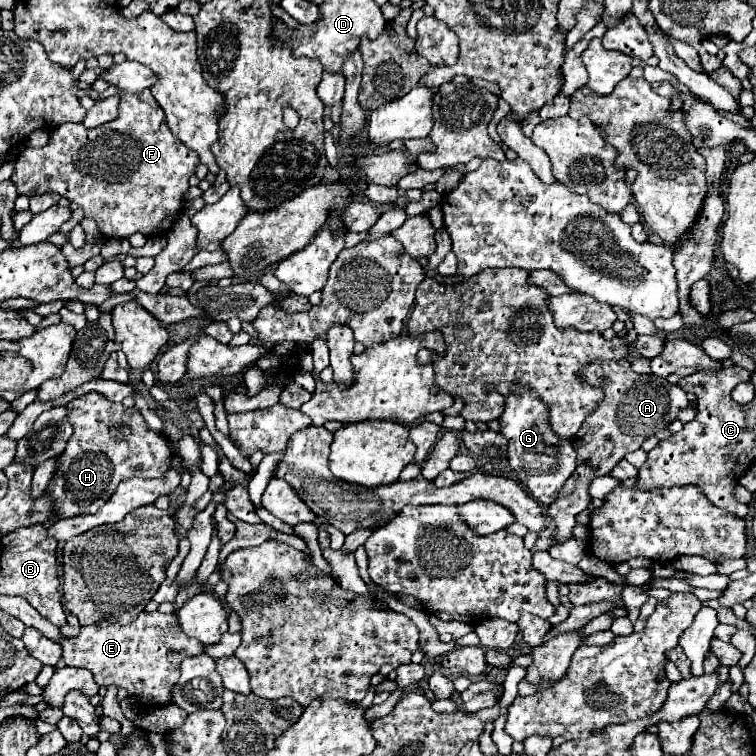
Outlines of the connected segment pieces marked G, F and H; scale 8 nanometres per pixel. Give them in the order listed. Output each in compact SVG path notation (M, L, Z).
M522 384L514 386L520 388L520 396L508 396L504 402L504 412L498 418L500 434L508 440L508 464L518 474L530 496L536 502L550 506L576 468L576 450L572 448L572 440L560 440L558 436L552 436L552 428L548 428L546 420L548 410L544 404L540 404L536 392L526 390Z
M120 92L120 116L100 128L84 128L82 124L60 124L52 130L50 142L42 148L26 148L16 158L16 172L12 182L18 188L18 194L32 192L58 192L60 196L76 202L86 216L92 216L104 238L128 238L134 232L144 236L154 236L160 232L168 232L178 218L184 196L188 194L188 180L196 174L196 166L200 158L196 152L186 148L166 126L164 110L154 100L152 92L142 92L140 96L128 96L128 92Z
M88 394L82 398L76 398L68 404L68 420L72 420L72 440L68 440L68 448L58 456L58 470L48 484L48 492L60 500L60 518L70 518L78 514L94 514L116 490L116 484L120 484L124 478L138 476L138 478L160 478L172 464L172 448L168 440L160 434L148 428L146 420L142 418L140 410L136 406L124 408L122 404L104 400L104 396Z

